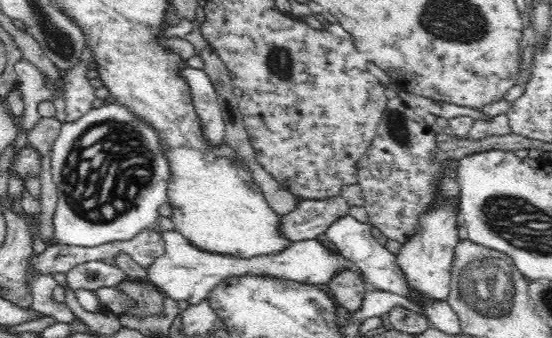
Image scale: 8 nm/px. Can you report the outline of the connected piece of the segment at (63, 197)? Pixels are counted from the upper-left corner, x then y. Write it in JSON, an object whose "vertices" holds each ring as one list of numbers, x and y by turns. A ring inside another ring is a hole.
{"vertices":[[105,103,101,109,91,109,85,117,80,118,73,123,64,122,61,135,53,145,53,151,49,155,49,165,51,165,51,177,55,181,55,185,61,189,59,191,59,199,57,199,57,211,55,211,55,235,56,241,61,241,61,244,74,245,86,248,98,248,99,246,106,247,109,244,119,242,129,242,143,235,143,233,157,233,157,222,159,221,160,208,165,202,168,202,167,183,170,181,171,174,174,169,169,169,167,165,168,159,165,159,165,154,161,150,159,144,159,134,149,124,145,124,143,120,139,120,138,116,131,113,130,108,126,108,119,103]]}

